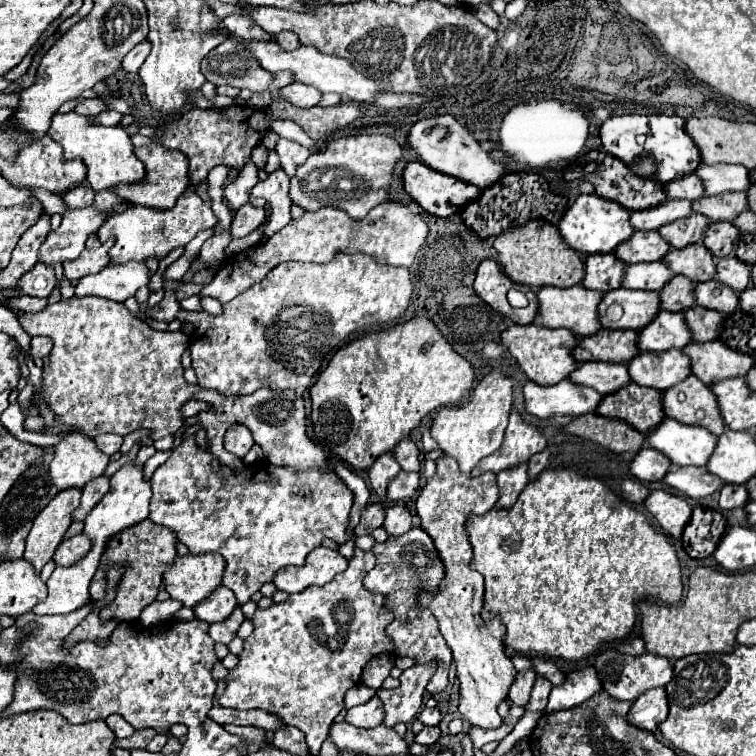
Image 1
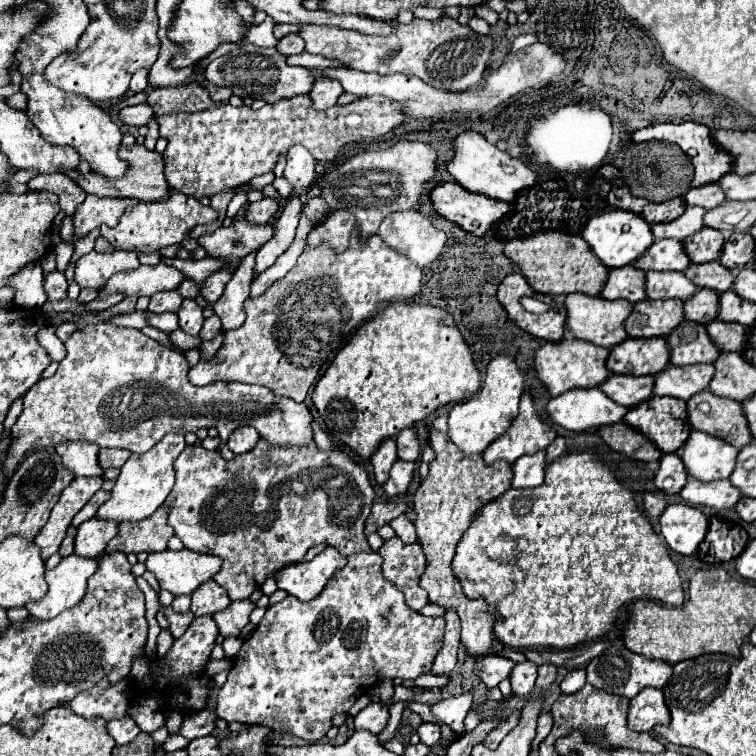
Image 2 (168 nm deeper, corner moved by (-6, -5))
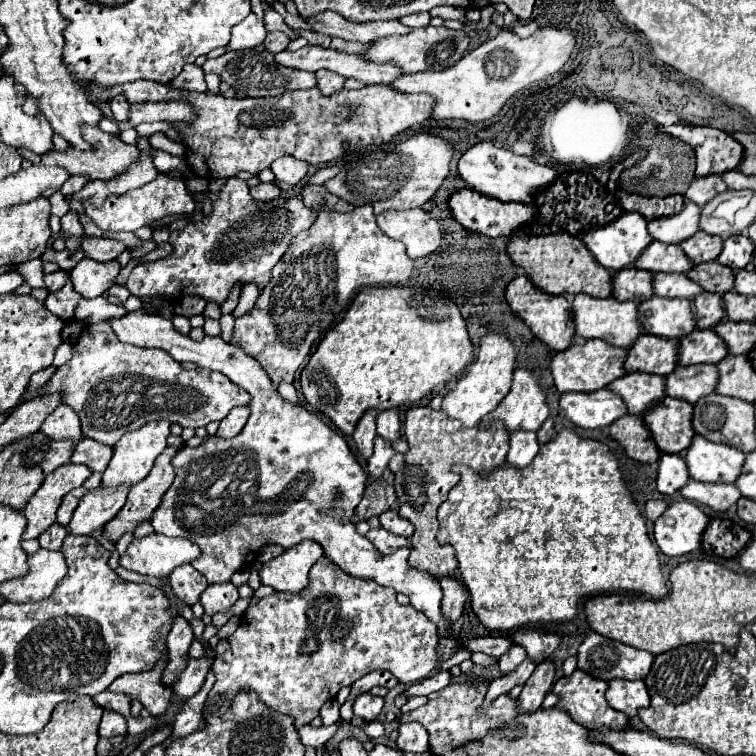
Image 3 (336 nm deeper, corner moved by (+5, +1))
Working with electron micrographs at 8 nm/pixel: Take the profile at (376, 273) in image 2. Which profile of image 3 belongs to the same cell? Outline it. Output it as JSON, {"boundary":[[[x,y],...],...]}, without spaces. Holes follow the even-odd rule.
{"boundary":[[[357,206],[351,212],[319,212],[315,224],[301,232],[287,248],[283,258],[271,272],[269,284],[259,292],[259,298],[251,312],[239,316],[235,320],[235,330],[231,336],[231,344],[243,348],[249,356],[253,356],[269,374],[273,386],[277,388],[281,382],[293,384],[297,368],[303,364],[305,356],[311,352],[313,344],[327,334],[335,324],[341,322],[347,306],[355,298],[355,294],[367,286],[397,286],[405,282],[413,272],[413,260],[405,254],[405,246],[401,242],[385,236],[377,224],[373,208]]]}

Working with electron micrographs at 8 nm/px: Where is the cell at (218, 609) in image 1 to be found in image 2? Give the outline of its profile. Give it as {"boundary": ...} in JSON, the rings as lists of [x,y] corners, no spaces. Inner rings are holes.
{"boundary":[[[208,580],[200,590],[192,594],[192,614],[194,616],[212,616],[218,610],[224,610],[230,604],[230,598],[222,586],[214,580]]]}

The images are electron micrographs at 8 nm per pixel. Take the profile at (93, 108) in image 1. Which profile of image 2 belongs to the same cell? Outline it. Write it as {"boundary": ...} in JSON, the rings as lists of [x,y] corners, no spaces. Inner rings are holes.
{"boundary":[[[148,104],[122,108],[120,110],[120,120],[128,126],[146,126],[152,120],[152,108]]]}

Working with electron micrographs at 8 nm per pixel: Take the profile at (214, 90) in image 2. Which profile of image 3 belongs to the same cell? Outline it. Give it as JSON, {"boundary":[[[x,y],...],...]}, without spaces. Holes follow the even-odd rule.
{"boundary":[[[187,64],[181,74],[171,82],[173,88],[181,88],[181,90],[189,90],[189,92],[203,92],[207,90],[205,84],[205,74],[201,70],[201,66],[197,64]]]}

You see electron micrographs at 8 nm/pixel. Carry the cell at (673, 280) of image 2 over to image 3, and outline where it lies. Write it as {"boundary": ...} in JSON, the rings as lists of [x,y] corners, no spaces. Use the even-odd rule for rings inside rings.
{"boundary":[[[653,274],[653,294],[669,298],[687,298],[693,300],[701,288],[689,280],[685,274]]]}

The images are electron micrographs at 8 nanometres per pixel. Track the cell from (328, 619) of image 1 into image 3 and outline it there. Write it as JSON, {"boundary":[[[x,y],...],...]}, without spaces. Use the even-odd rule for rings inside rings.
{"boundary":[[[323,556],[309,570],[309,584],[305,590],[299,594],[273,592],[243,614],[239,628],[229,636],[231,650],[215,656],[215,684],[205,700],[205,712],[223,714],[229,710],[233,698],[241,690],[249,690],[255,692],[259,700],[275,712],[291,716],[295,728],[299,730],[315,716],[319,716],[319,708],[325,702],[335,700],[343,686],[351,686],[355,680],[369,672],[389,670],[405,686],[429,678],[441,666],[441,662],[437,662],[437,626],[413,606],[401,606],[395,596],[397,592],[393,592],[393,588],[379,586],[371,578],[351,576]]]}

